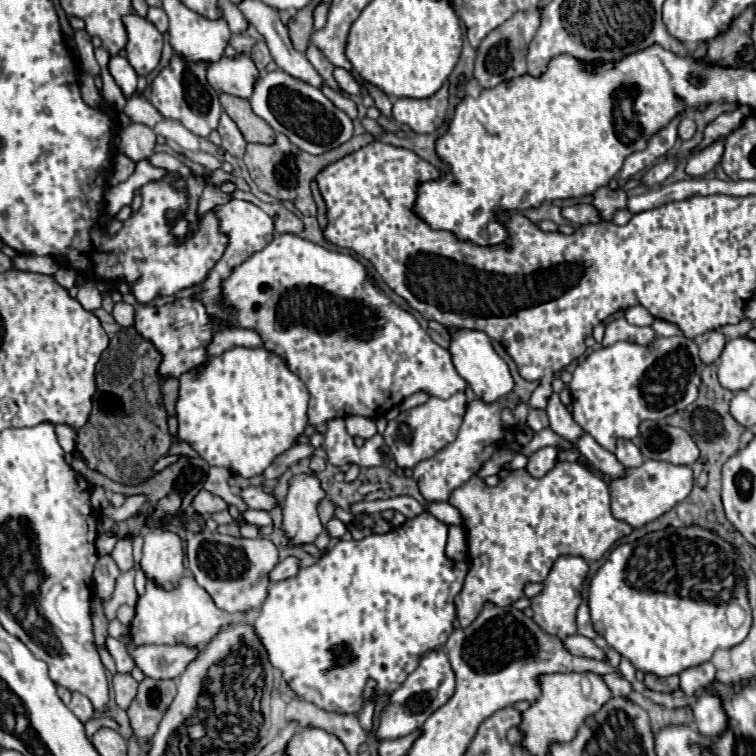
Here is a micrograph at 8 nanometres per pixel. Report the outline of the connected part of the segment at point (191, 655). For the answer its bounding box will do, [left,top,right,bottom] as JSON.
[132,645,202,679]

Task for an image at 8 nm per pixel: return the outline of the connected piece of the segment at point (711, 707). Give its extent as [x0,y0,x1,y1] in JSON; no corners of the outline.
[692,695,726,737]

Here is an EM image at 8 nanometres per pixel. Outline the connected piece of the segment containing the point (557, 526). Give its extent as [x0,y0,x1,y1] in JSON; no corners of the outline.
[448,461,634,627]

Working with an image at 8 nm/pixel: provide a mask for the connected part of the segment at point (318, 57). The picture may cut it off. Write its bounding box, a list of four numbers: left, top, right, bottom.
[306,47,338,91]

